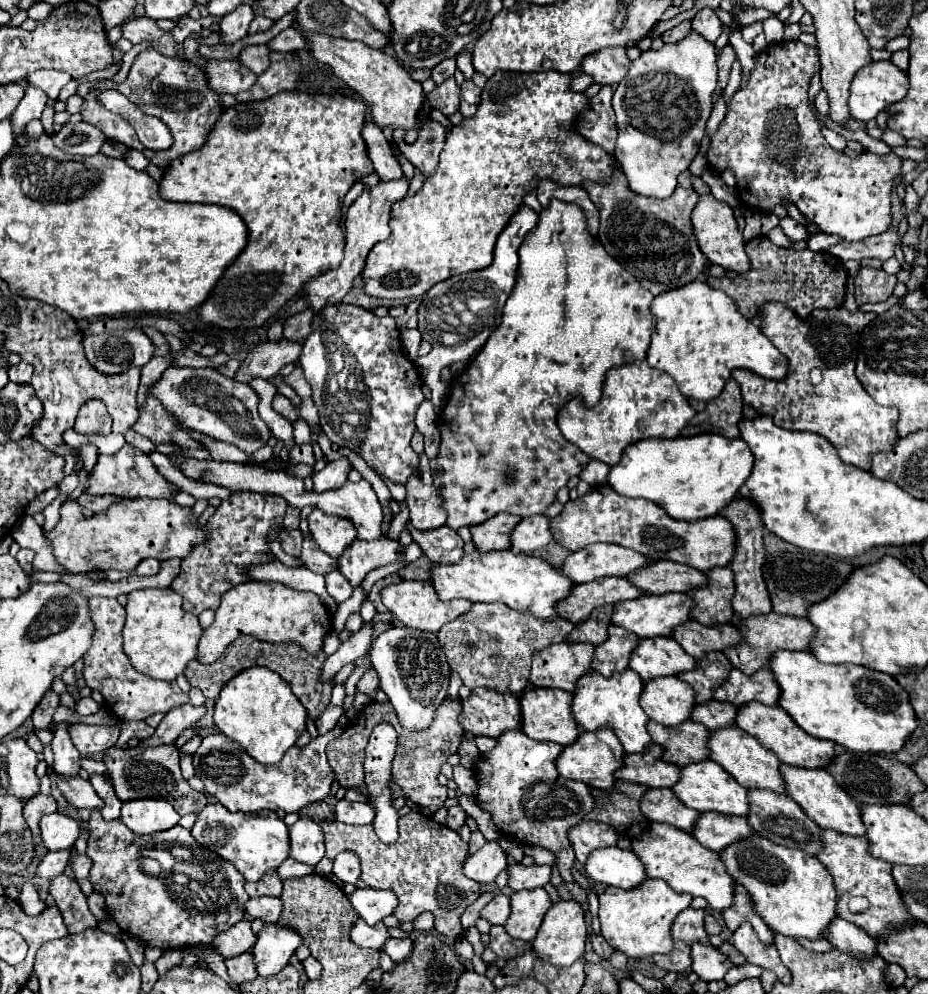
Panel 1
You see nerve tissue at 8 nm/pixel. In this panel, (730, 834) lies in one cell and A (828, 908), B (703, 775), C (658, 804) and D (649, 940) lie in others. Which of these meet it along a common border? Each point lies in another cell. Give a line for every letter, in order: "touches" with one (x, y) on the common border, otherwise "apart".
A: touches (736, 840)
B: touches (722, 813)
C: touches (694, 822)
D: apart

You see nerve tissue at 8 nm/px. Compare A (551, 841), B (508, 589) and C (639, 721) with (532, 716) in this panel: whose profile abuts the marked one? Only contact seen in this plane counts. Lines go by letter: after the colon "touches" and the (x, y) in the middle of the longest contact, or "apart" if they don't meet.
A: touches (540, 740)
B: apart
C: touches (571, 713)

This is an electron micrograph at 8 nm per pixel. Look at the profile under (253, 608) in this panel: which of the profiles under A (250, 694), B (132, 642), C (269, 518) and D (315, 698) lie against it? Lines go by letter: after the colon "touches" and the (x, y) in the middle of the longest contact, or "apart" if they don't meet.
A: apart
B: touches (197, 644)
C: touches (228, 590)
D: touches (259, 640)

